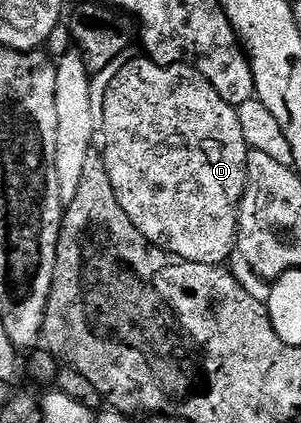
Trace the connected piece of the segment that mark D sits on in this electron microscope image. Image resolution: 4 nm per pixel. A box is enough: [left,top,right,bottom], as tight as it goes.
[101,58,249,265]

